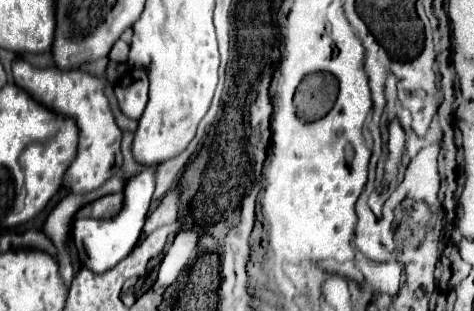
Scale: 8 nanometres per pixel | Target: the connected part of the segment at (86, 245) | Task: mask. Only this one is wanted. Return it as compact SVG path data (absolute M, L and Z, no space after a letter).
M144 167L140 173L136 173L136 177L132 179L128 177L124 185L124 205L116 217L110 219L88 217L88 219L78 219L74 223L74 231L72 231L74 245L78 249L78 257L84 267L88 267L94 273L104 273L132 251L132 247L140 239L154 187L156 187L156 167Z

